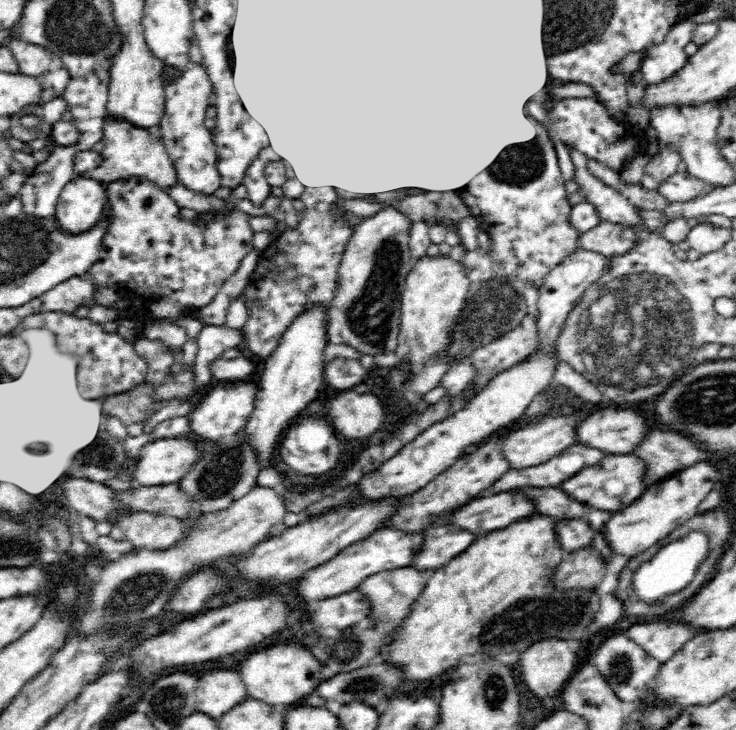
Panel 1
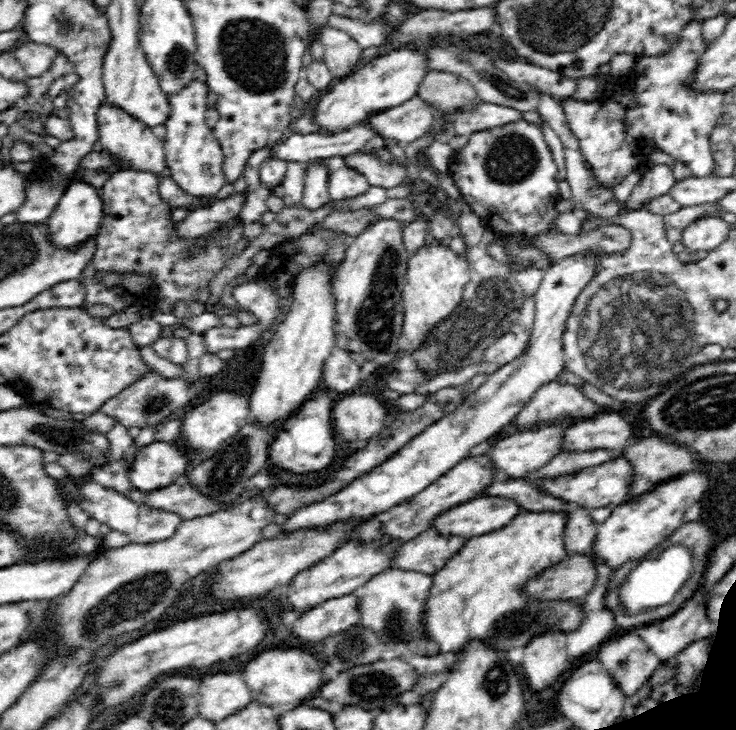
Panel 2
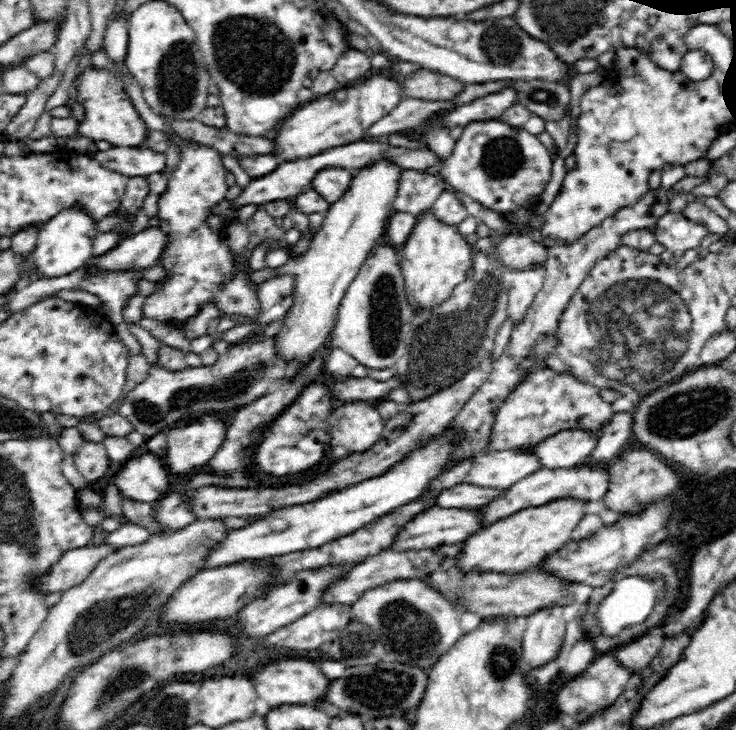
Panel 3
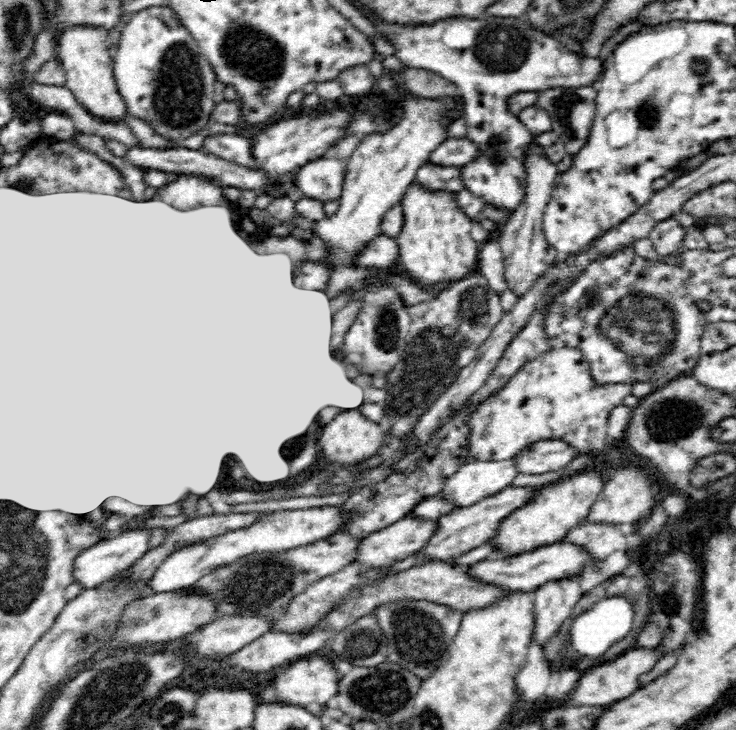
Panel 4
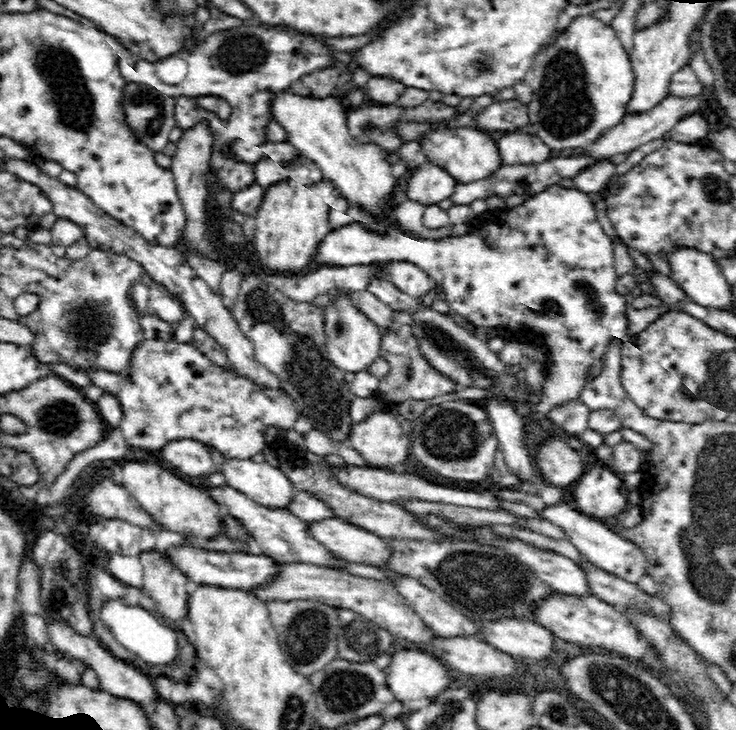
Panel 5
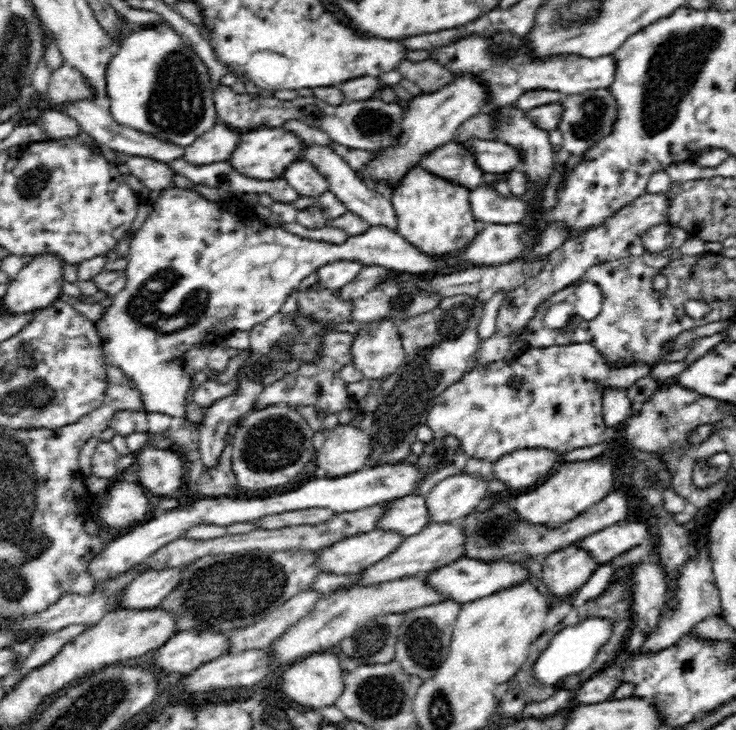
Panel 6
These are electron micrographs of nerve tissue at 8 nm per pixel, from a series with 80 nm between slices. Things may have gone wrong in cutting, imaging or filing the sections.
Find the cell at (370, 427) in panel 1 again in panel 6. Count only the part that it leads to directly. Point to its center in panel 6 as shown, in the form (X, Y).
(347, 450)

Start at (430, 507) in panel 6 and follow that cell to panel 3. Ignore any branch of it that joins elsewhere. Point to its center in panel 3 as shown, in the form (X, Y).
(501, 470)

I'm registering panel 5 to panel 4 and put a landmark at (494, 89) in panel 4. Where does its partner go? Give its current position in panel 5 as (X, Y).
(249, 94)

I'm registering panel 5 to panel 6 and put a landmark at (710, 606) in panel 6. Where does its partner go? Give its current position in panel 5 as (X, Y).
(17, 601)

